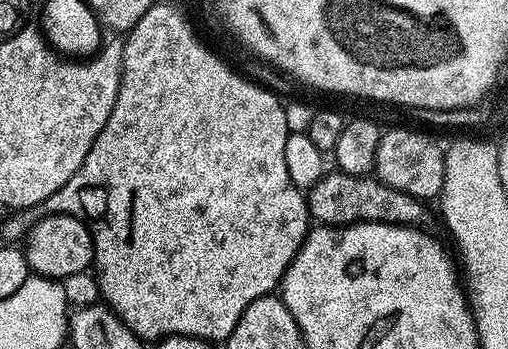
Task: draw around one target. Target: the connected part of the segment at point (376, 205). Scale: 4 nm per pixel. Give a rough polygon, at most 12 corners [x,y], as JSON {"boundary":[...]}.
{"boundary":[[326,171],[307,192],[321,226],[425,226],[424,203],[368,176]]}

